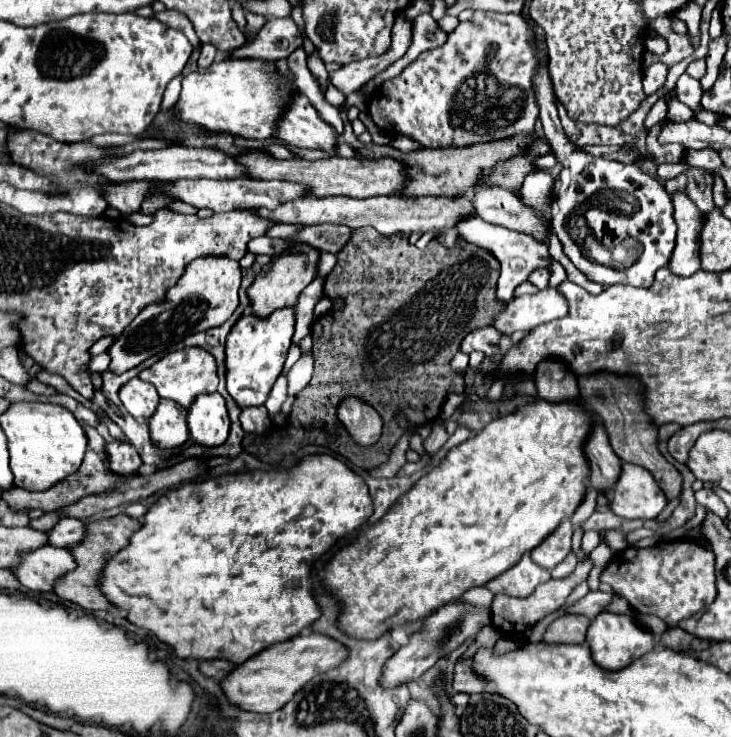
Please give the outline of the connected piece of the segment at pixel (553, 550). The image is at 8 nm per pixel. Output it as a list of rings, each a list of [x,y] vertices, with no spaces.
[[[566,520],[562,522],[562,526],[558,526],[558,530],[554,530],[554,534],[550,534],[550,538],[544,538],[530,552],[530,556],[538,566],[552,570],[570,552],[570,542],[572,542],[572,524],[570,520]]]

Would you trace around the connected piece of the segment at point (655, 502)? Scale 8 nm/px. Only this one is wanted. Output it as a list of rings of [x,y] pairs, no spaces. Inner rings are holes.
[[[624,464],[618,482],[612,488],[610,508],[622,518],[656,518],[668,504],[664,492],[648,470],[636,464]]]

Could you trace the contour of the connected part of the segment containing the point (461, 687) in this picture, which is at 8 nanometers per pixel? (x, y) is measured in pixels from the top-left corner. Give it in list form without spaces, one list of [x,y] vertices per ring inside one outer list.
[[[460,660],[456,662],[456,676],[452,686],[456,684],[456,692],[466,692],[466,694],[476,694],[476,692],[484,692],[484,688],[488,686],[482,678],[478,678],[472,672],[472,660]]]

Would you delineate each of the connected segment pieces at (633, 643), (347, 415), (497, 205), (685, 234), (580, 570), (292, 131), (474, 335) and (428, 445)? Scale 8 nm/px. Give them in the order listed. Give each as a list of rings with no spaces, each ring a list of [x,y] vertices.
[[[600,612],[590,628],[588,628],[588,638],[586,642],[592,648],[592,658],[598,666],[604,670],[622,670],[640,656],[648,654],[650,650],[656,648],[652,632],[648,632],[644,626],[640,626],[634,618],[624,616],[624,614],[612,614],[612,612]]]
[[[346,398],[340,404],[338,418],[358,444],[374,444],[382,434],[382,418],[360,400]]]
[[[488,186],[482,190],[474,190],[470,202],[474,206],[476,216],[480,216],[486,222],[530,234],[542,242],[548,236],[548,226],[542,220],[542,216],[522,206],[518,194],[514,194],[512,190]]]
[[[680,190],[672,194],[672,202],[674,202],[674,220],[678,224],[678,238],[668,268],[678,276],[690,276],[700,270],[698,246],[704,214]]]
[[[586,556],[584,560],[578,562],[578,566],[574,568],[574,572],[566,578],[560,578],[560,580],[548,580],[546,584],[538,586],[534,590],[534,594],[526,596],[526,598],[512,598],[512,596],[506,596],[506,594],[496,594],[494,602],[492,602],[492,624],[496,630],[500,630],[504,636],[514,636],[518,632],[524,632],[528,626],[536,624],[538,620],[542,620],[544,616],[560,610],[564,604],[566,604],[566,598],[570,596],[570,592],[574,590],[574,586],[578,586],[580,582],[584,582],[588,578],[588,572],[594,568],[590,556]]]
[[[294,94],[294,102],[286,106],[286,114],[278,118],[276,138],[292,148],[318,148],[334,152],[336,130],[324,122],[304,94]]]
[[[486,326],[486,328],[478,328],[474,332],[470,332],[464,340],[462,340],[462,346],[460,350],[470,354],[472,350],[480,350],[484,352],[486,356],[490,354],[496,354],[498,352],[498,340],[500,340],[500,332],[494,330],[492,326]]]
[[[434,422],[430,436],[424,440],[424,448],[426,448],[426,452],[428,452],[430,456],[434,456],[434,454],[444,446],[446,440],[448,440],[448,432],[446,432],[446,428],[444,428],[442,424]]]

